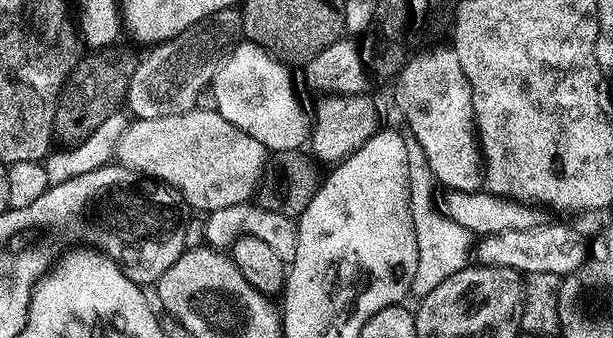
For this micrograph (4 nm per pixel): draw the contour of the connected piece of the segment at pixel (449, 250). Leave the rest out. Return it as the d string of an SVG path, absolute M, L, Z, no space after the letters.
M416 141L407 142L408 146L408 186L409 209L412 214L412 225L415 227L416 249L419 251L419 262L416 263L416 274L409 288L410 295L417 300L425 297L455 274L468 263L467 252L471 250L472 235L465 228L435 208L433 202L433 188L435 181L426 162L426 156Z

